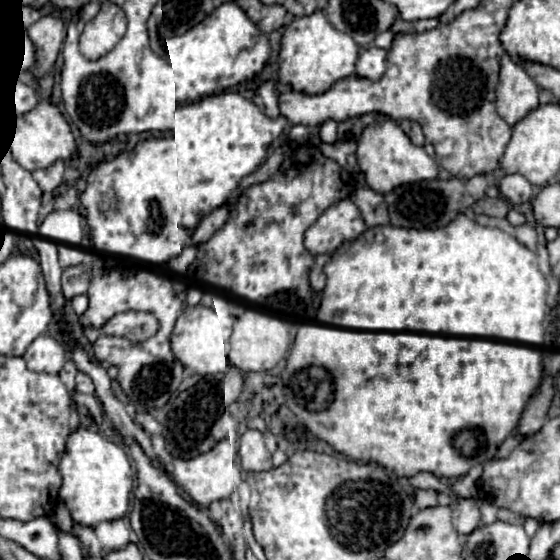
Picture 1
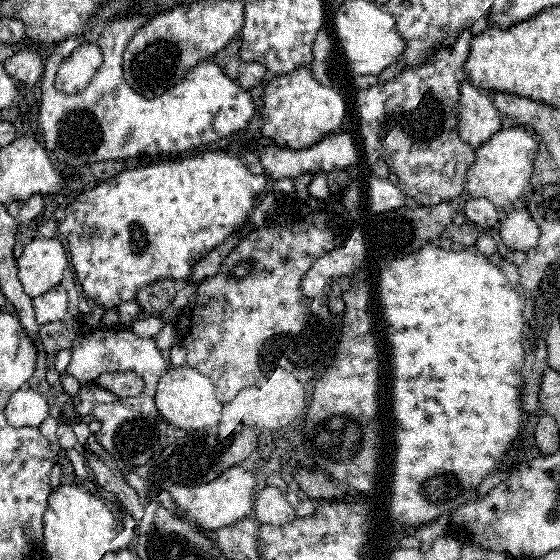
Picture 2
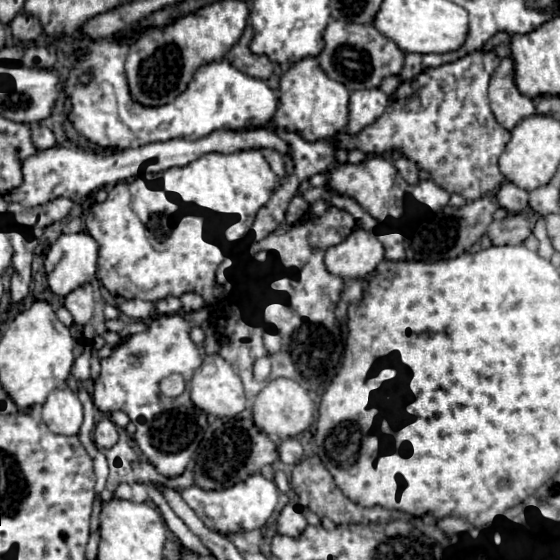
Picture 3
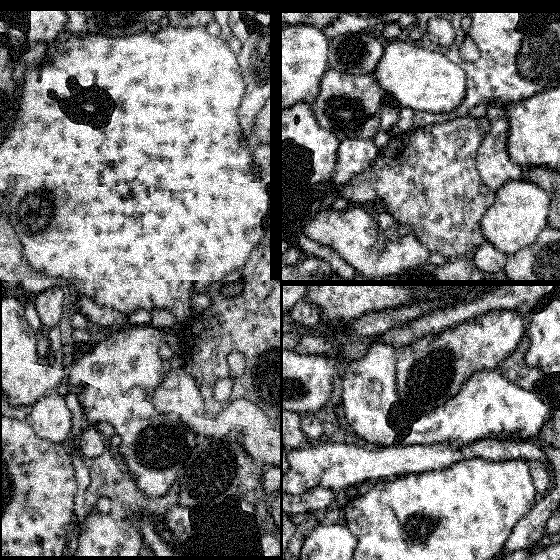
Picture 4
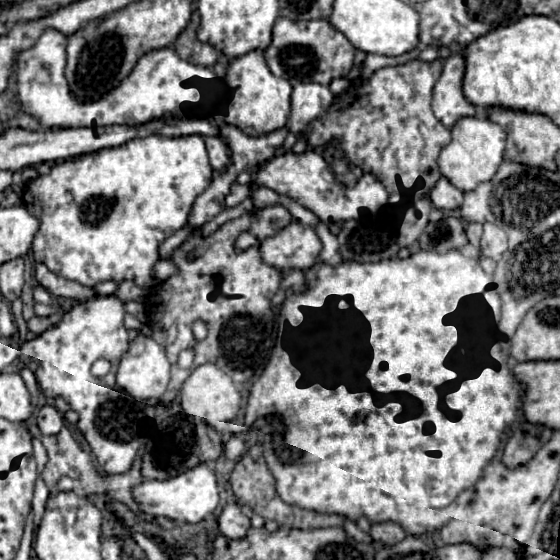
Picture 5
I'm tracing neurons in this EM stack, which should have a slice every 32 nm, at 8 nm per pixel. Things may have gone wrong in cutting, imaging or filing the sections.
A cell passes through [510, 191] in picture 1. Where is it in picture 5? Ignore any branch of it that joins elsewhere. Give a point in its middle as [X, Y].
[446, 197]

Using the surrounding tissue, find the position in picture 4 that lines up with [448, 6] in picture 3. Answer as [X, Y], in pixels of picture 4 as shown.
[445, 65]

